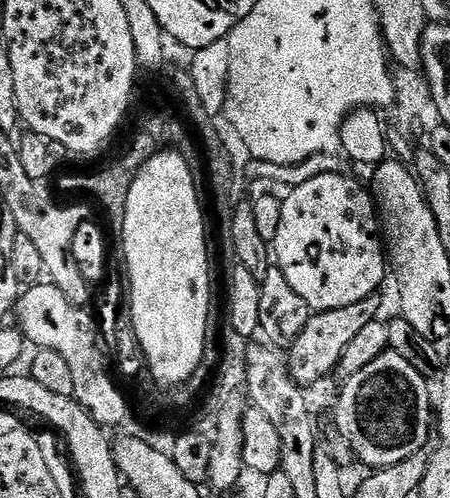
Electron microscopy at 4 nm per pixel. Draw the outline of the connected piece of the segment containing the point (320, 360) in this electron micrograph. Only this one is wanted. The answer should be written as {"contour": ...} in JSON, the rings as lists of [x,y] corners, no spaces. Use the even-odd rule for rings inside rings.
{"contour":[[[374,294],[354,305],[312,314],[305,329],[297,336],[287,353],[289,373],[299,386],[310,387],[309,385],[321,382],[327,374],[330,376],[334,372],[341,361],[341,353],[345,353],[345,348],[355,340],[357,333],[361,333],[365,325],[380,318],[379,310],[382,309],[383,303],[379,298],[378,294]]]}

